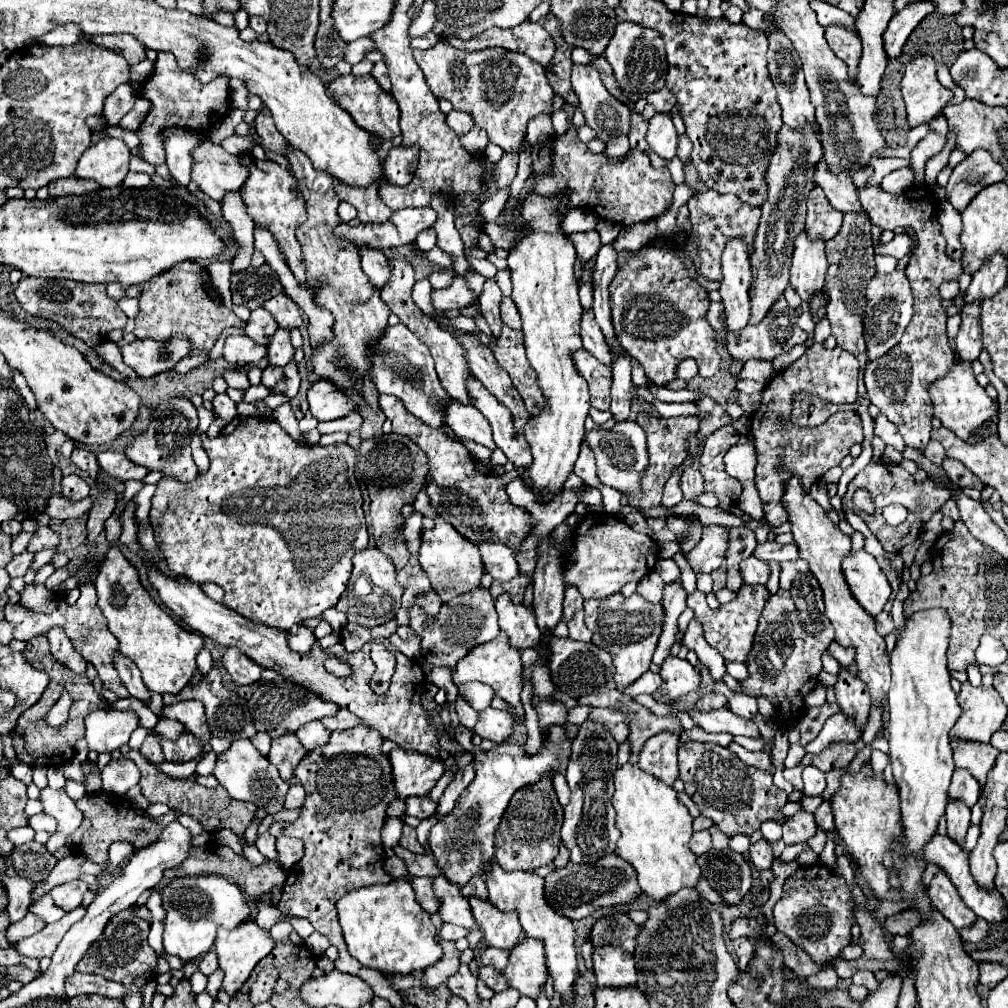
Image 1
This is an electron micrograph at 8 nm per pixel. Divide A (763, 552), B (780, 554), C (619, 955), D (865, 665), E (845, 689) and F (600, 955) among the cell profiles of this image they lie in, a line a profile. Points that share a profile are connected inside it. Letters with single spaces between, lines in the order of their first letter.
A B
C F
D
E

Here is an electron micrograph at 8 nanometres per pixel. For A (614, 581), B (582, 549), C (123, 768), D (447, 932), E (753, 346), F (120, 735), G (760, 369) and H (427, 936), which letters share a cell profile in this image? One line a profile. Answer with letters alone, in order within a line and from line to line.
A B
C
D
E
F
G
H

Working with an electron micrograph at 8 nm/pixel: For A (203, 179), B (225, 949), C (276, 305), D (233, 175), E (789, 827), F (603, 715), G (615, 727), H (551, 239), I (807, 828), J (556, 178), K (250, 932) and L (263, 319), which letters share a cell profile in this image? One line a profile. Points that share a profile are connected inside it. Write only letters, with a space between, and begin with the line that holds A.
A D
B K
C
E I
F G
H
J
L

